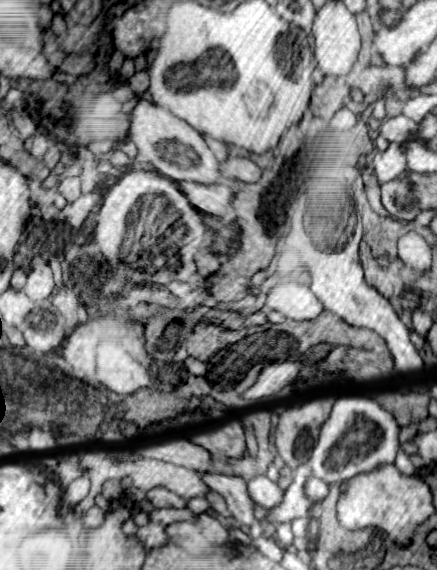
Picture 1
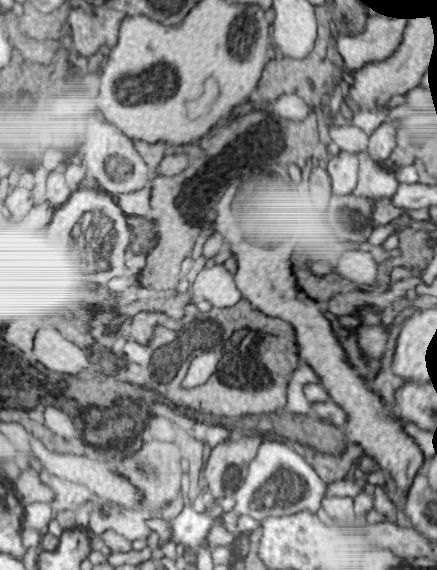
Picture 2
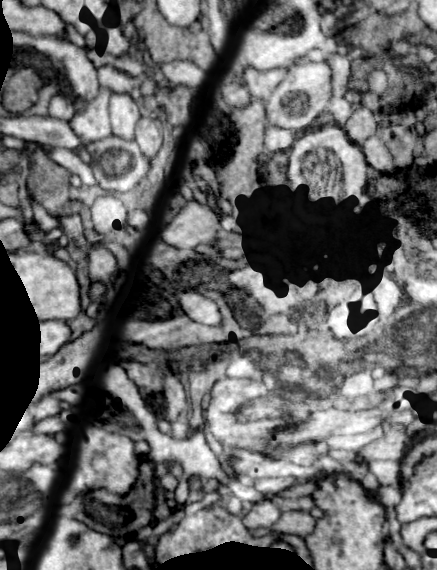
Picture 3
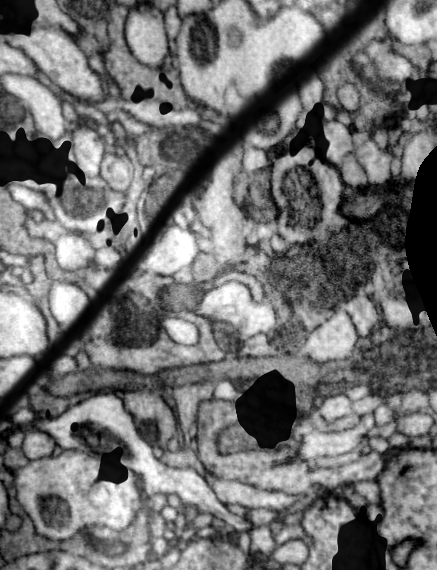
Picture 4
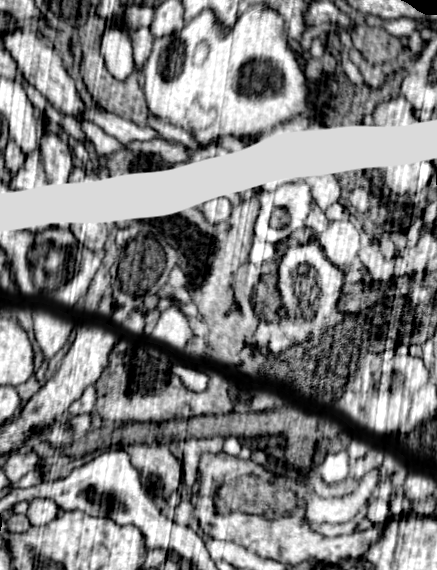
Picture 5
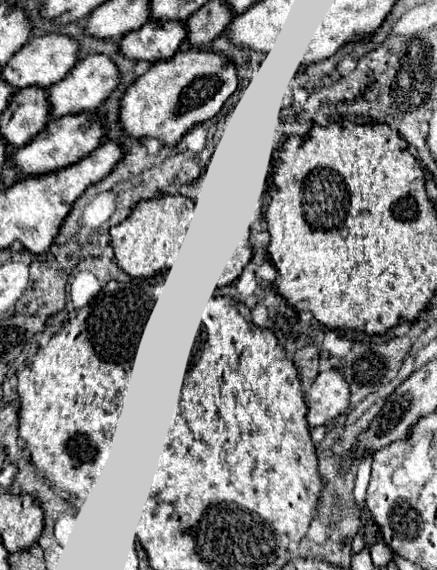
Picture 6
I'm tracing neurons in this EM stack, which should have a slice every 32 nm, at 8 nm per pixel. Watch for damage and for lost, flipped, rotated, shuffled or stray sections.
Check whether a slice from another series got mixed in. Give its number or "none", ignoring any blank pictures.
6

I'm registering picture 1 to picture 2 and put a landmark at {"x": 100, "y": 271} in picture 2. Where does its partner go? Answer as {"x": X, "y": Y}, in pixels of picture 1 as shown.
{"x": 160, "y": 267}

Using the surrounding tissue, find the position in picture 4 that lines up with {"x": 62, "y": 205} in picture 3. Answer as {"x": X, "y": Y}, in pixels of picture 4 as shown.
{"x": 24, "y": 242}

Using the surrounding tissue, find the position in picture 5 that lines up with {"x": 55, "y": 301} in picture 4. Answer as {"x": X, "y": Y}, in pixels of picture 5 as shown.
{"x": 40, "y": 323}

